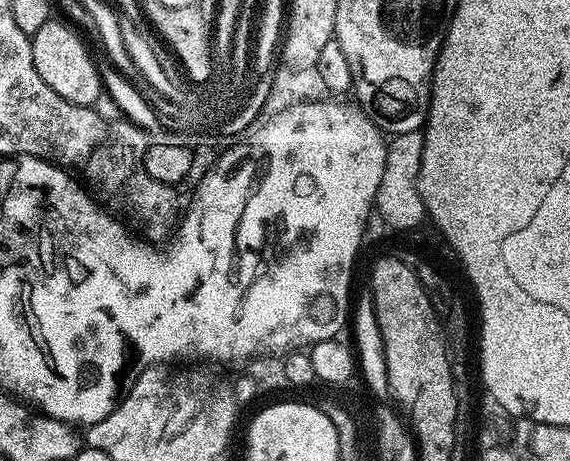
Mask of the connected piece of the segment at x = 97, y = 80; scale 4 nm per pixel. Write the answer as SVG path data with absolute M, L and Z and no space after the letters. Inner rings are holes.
M52 21L41 25L37 33L30 36L33 49L33 65L37 73L41 73L41 81L53 89L65 101L69 101L78 107L89 107L98 104L99 93L101 95L101 71L95 68L87 47L66 27L63 23Z

